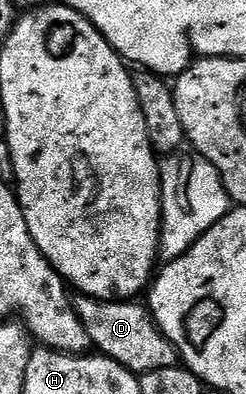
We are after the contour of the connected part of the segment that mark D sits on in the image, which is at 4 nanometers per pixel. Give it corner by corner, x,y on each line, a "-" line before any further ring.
81,295
75,296
72,301
74,313
88,333
91,346
101,356
112,359
120,363
120,367
139,375
148,371
164,371
178,365
180,358
176,347
158,330
149,308
145,304
137,305
138,303
134,299
101,301

